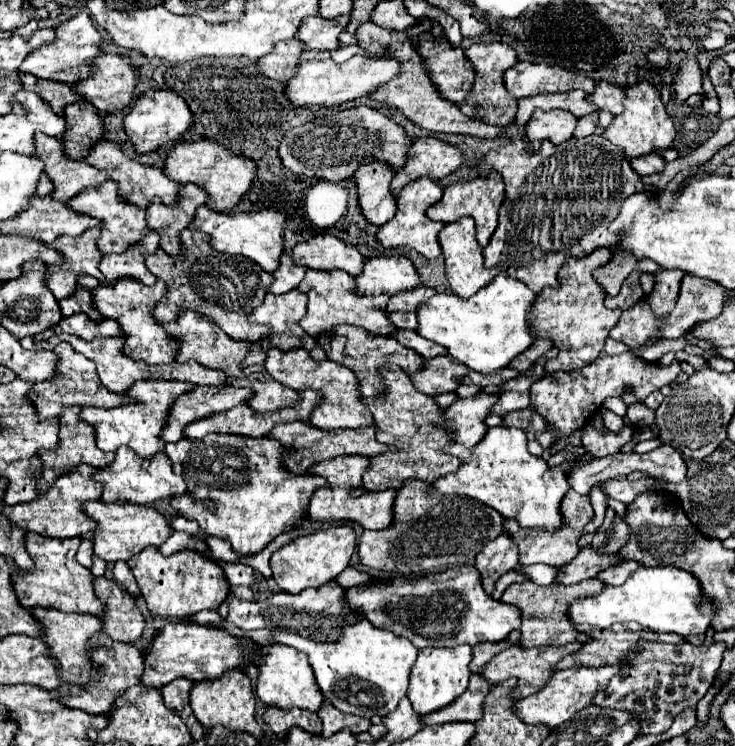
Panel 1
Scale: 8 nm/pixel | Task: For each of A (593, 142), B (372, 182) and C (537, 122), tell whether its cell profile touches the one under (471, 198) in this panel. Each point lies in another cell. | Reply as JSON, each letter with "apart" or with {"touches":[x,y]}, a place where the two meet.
{"A":{"touches":[500,204]},"B":"apart","C":"apart"}

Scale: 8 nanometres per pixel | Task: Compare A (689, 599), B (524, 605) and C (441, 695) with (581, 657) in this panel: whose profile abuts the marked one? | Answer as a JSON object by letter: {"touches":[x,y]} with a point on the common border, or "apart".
{"A":{"touches":[592,625]},"B":{"touches":[579,631]},"C":"apart"}

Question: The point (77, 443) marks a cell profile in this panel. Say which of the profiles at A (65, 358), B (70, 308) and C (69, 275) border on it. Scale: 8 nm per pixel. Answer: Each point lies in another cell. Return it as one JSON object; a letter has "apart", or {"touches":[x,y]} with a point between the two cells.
{"A":{"touches":[67,407]},"B":"apart","C":"apart"}

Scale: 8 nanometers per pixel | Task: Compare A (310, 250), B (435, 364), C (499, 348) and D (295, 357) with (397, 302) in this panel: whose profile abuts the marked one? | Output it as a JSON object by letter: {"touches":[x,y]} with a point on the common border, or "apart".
{"A":"apart","B":"apart","C":{"touches":[424,300]},"D":"apart"}

